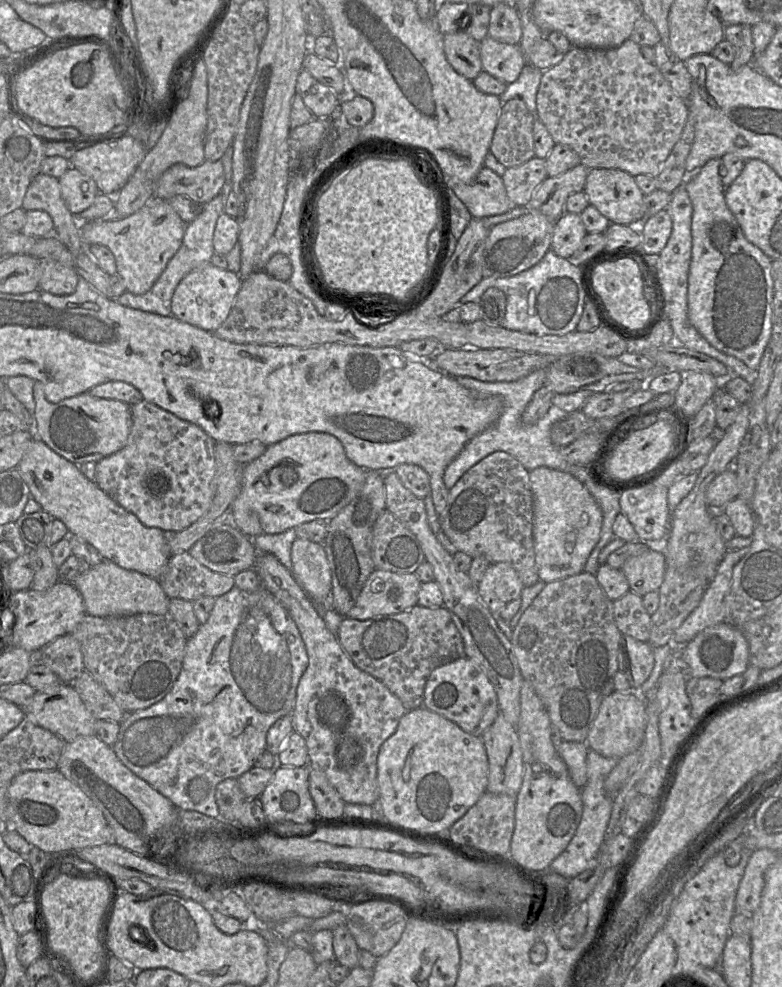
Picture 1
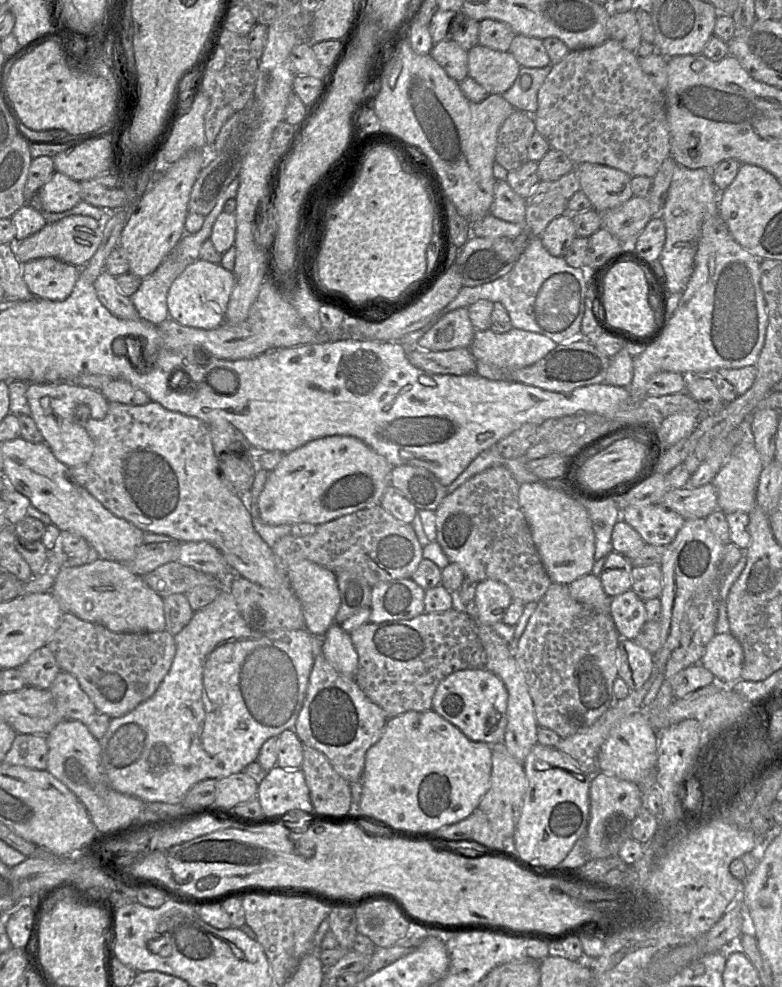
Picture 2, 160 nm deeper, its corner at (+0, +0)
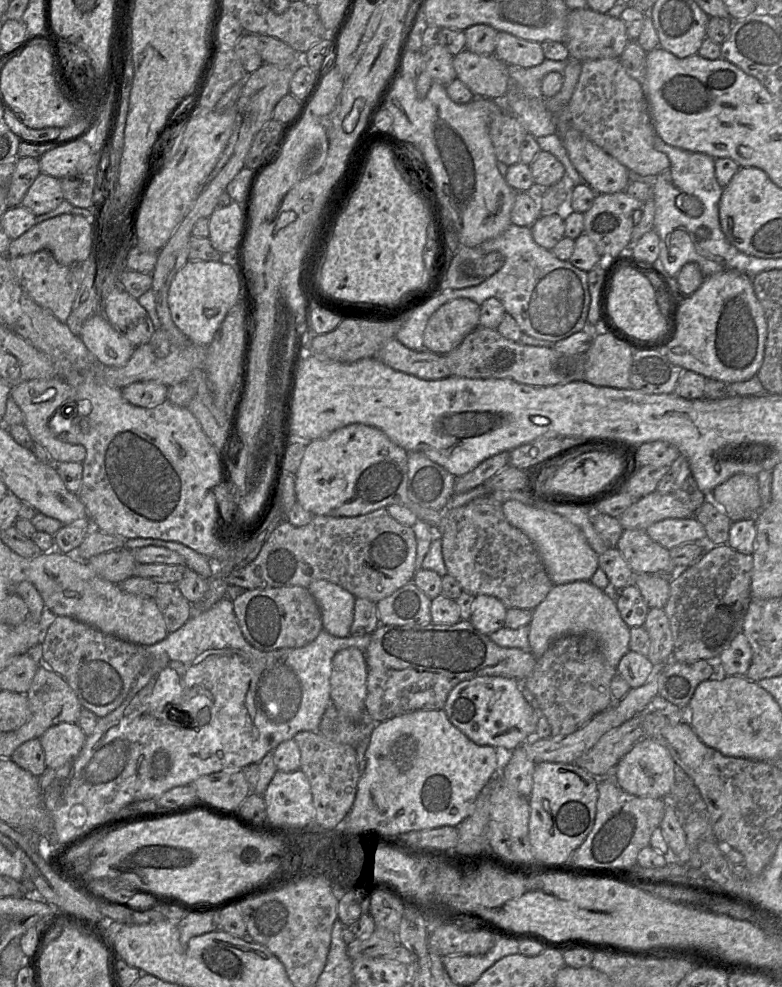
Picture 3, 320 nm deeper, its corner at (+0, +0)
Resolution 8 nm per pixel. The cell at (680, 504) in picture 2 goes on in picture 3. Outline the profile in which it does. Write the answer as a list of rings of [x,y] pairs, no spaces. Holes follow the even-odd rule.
[[[653,491],[636,500],[619,517],[623,529],[646,530],[655,522],[668,518],[687,518],[694,513],[673,493]]]

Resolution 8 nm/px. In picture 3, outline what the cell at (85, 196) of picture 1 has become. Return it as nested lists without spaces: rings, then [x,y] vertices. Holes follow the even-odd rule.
[[[40,173],[27,190],[21,205],[39,216],[54,210],[63,200],[60,180]]]

